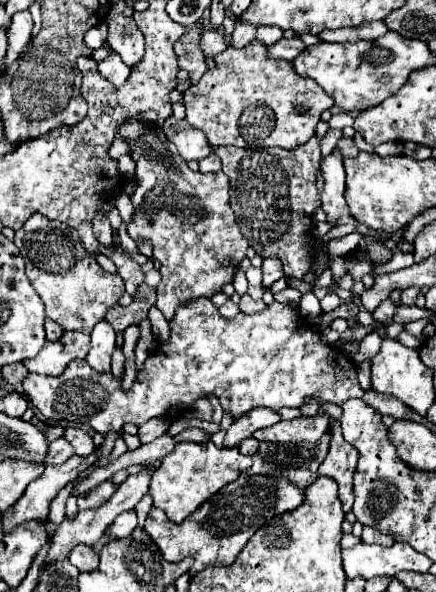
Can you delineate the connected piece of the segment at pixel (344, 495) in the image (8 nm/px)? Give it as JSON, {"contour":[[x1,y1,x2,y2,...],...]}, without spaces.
{"contour":[[336,419,330,421,328,435,330,435,330,449,328,449,326,459,320,465,318,473,320,475,328,475,334,481,338,481,340,499,342,499,344,511,350,511,352,503,354,503,352,477,354,477,358,453,356,453,356,449,350,443,344,441,344,437,340,433,340,421,336,421]]}

